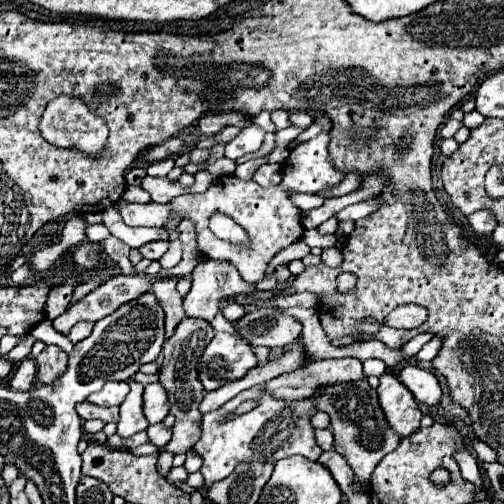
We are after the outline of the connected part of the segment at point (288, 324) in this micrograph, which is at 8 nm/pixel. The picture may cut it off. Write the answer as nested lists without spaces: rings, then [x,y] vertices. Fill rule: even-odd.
[[[262,308],[242,316],[234,328],[238,336],[244,338],[250,346],[282,348],[300,336],[302,324],[270,308]]]

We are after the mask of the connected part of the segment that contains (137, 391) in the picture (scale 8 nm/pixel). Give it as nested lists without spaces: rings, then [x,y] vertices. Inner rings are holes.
[[[130,382],[130,394],[120,406],[120,420],[116,430],[120,438],[130,438],[132,434],[148,428],[148,422],[144,420],[144,414],[142,414],[142,390],[144,390],[142,384]]]

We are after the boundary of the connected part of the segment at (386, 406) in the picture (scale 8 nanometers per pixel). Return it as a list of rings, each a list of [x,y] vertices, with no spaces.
[[[388,372],[380,376],[378,400],[380,400],[380,408],[386,416],[388,426],[400,438],[406,438],[418,430],[420,418],[422,418],[418,402],[414,400],[412,392],[396,376]]]

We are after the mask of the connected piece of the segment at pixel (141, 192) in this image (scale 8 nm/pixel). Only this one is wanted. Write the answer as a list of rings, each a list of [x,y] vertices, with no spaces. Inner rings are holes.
[[[128,186],[126,192],[122,194],[122,198],[128,202],[140,202],[140,204],[150,202],[150,194],[142,186]]]

